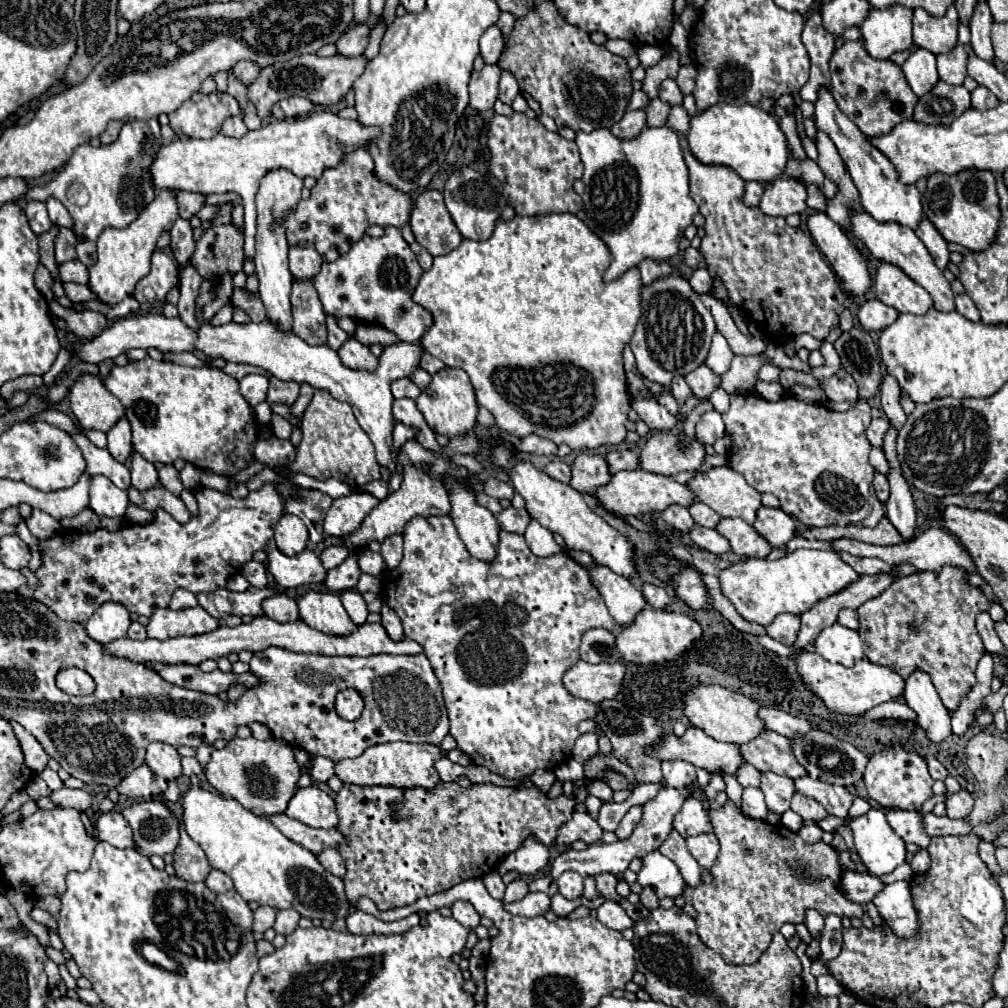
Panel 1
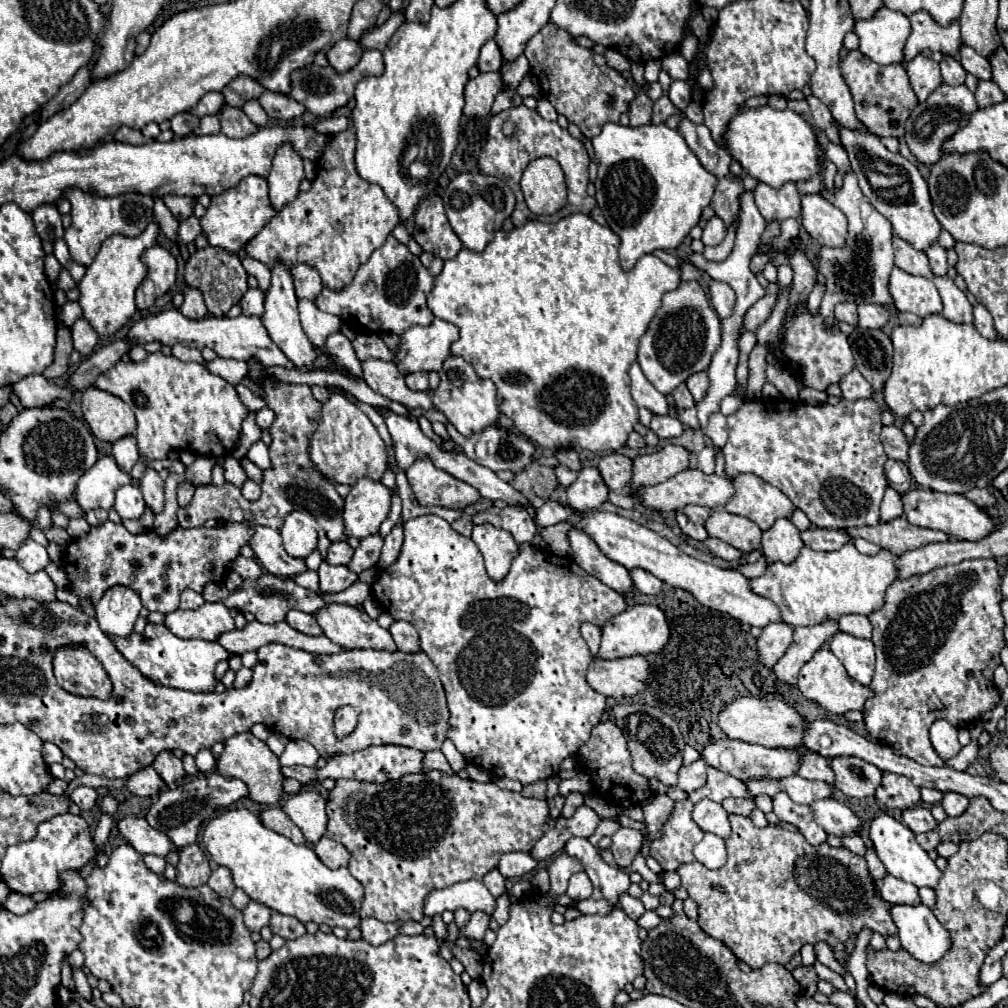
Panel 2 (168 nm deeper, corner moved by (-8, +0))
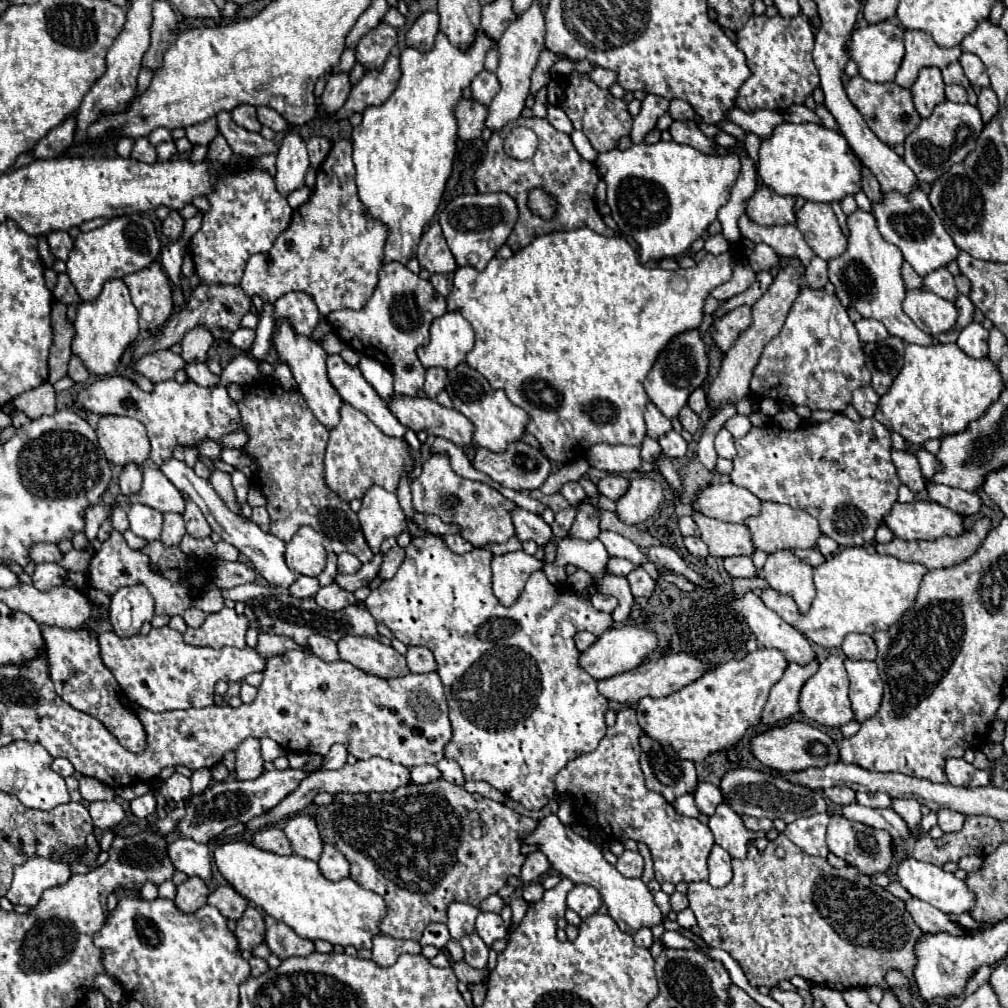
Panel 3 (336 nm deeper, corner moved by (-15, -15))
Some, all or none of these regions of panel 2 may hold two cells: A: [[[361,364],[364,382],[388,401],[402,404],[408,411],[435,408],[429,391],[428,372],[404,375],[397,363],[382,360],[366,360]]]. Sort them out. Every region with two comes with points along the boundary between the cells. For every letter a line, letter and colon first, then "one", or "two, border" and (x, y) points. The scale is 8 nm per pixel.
A: two, border (405, 375), (404, 380), (410, 388), (428, 390)

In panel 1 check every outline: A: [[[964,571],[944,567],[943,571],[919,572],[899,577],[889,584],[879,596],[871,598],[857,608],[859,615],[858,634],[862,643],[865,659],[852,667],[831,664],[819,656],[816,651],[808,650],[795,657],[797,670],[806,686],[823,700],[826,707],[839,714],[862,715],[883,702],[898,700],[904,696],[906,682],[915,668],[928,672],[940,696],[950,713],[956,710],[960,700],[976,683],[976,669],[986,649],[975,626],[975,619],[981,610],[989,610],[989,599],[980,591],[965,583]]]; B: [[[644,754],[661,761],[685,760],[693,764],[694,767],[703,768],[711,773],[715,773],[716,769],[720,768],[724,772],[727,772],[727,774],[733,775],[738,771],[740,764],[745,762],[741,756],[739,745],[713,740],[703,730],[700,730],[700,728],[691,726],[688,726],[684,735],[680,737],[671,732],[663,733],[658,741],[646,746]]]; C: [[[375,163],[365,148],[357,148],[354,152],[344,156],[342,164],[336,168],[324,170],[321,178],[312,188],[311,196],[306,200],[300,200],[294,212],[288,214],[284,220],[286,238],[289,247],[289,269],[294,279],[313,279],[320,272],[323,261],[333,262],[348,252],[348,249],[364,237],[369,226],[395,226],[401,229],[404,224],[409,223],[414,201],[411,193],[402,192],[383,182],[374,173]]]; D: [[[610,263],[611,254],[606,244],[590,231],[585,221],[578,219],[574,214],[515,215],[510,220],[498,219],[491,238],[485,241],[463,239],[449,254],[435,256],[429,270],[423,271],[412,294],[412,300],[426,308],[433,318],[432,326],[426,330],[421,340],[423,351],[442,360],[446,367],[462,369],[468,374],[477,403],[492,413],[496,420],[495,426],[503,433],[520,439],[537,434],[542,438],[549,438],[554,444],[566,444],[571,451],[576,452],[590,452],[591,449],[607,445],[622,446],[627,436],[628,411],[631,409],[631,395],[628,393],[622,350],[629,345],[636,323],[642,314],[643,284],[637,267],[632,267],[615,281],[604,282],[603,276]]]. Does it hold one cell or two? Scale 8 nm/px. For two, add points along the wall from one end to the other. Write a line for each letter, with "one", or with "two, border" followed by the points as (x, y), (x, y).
A: two, border (865, 659), (887, 665), (904, 678)
B: one
C: two, border (290, 246), (294, 243), (310, 241), (322, 261)
D: one

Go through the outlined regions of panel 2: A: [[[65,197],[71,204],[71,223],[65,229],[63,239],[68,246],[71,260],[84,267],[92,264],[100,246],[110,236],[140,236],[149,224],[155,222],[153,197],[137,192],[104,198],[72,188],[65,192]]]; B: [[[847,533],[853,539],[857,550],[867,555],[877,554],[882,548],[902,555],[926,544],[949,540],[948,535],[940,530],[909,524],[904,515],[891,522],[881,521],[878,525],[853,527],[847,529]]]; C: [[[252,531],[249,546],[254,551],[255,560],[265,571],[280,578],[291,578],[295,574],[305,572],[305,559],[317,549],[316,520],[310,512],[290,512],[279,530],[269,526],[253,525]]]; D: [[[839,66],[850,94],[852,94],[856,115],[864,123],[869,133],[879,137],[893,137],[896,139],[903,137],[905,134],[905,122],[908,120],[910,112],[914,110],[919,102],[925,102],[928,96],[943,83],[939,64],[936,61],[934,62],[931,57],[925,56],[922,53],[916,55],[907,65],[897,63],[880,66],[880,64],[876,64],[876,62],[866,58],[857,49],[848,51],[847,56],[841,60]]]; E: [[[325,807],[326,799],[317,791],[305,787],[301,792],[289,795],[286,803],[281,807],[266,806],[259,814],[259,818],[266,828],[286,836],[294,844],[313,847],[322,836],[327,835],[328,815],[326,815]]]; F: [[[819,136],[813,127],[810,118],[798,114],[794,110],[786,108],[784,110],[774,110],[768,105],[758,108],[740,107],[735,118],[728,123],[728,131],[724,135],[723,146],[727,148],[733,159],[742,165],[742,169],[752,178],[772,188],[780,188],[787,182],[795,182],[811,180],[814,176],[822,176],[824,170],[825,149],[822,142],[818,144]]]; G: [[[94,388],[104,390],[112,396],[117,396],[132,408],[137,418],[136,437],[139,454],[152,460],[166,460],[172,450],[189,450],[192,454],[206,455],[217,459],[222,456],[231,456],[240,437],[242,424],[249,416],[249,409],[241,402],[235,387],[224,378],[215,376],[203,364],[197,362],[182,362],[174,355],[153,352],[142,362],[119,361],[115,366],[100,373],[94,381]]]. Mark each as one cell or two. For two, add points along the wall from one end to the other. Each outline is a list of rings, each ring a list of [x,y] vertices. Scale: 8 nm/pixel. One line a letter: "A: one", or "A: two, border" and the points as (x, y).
A: one
B: two, border (853, 539), (858, 536), (863, 537), (876, 543), (881, 548)
C: two, border (279, 530), (280, 543), (283, 549), (289, 555), (304, 559)
D: two, border (905, 65), (904, 69), (908, 81), (918, 102)
E: two, border (281, 806), (283, 812), (301, 832), (305, 844)
F: one
G: one

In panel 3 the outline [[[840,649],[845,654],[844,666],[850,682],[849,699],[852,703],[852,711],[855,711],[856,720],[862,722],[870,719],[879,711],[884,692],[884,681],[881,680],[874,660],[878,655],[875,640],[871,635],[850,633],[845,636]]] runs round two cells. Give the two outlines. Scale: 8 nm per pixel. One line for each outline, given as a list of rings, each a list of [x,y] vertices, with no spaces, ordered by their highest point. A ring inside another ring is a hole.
[[[863,633],[846,635],[840,649],[845,654],[845,658],[854,660],[873,661],[878,655],[873,637]]]
[[[844,658],[844,666],[850,682],[849,699],[855,718],[859,722],[870,719],[879,711],[884,692],[884,681],[875,660]]]

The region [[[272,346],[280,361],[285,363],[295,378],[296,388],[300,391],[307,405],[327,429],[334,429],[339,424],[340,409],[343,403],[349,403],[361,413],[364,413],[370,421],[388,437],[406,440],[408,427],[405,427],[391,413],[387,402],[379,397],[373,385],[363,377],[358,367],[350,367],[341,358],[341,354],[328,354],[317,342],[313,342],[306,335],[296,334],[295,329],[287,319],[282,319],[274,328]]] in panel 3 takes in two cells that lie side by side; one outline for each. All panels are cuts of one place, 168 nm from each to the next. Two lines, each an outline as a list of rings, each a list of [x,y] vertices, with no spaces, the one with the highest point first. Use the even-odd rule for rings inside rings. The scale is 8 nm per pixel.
[[[282,319],[274,328],[272,346],[280,361],[285,363],[295,378],[296,388],[300,391],[307,405],[327,429],[334,429],[339,424],[340,409],[344,401],[341,399],[331,381],[329,381],[326,360],[328,353],[320,344],[313,342],[306,335],[296,334],[295,329],[287,319]]]
[[[328,354],[326,367],[329,381],[344,403],[364,413],[388,437],[406,440],[408,427],[391,413],[387,402],[379,397],[358,367],[347,365],[341,354]]]

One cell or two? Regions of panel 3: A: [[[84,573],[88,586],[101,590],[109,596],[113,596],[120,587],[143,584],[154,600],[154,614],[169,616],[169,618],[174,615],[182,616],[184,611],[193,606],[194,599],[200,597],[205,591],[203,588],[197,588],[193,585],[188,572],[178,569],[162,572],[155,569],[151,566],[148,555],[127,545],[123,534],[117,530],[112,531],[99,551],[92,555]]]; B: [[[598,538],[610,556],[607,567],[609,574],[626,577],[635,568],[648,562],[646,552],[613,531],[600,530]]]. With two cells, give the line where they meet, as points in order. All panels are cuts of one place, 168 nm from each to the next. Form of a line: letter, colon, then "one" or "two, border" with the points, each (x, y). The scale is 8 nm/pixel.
A: one
B: two, border (610, 557), (628, 558), (640, 565)

